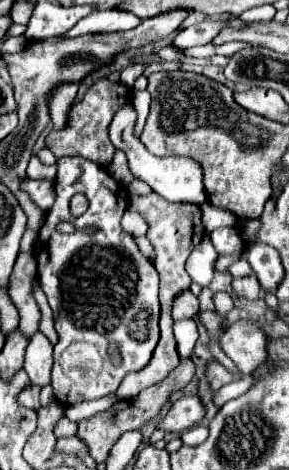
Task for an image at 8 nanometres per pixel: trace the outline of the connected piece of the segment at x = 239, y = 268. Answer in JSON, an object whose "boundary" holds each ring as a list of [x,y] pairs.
{"boundary":[[[240,257],[238,261],[234,261],[234,263],[228,267],[228,271],[230,271],[232,277],[246,277],[246,275],[252,273],[252,267],[248,265],[248,261],[246,261],[244,257]]]}

